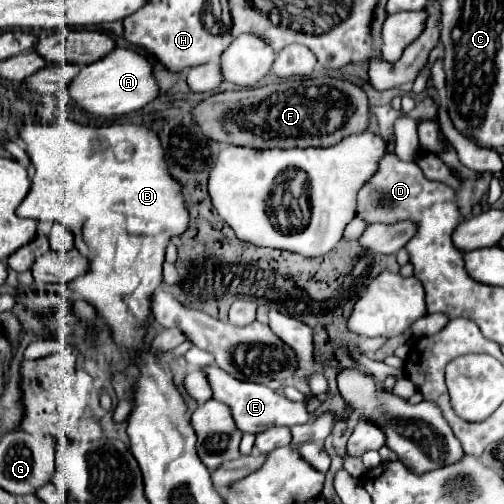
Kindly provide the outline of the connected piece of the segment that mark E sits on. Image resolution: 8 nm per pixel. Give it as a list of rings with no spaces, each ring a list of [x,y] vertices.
[[[204,366],[200,370],[206,374],[206,378],[212,386],[212,392],[214,392],[212,398],[222,404],[228,404],[232,418],[234,418],[238,430],[242,430],[242,432],[258,434],[260,430],[270,428],[270,426],[294,426],[294,424],[308,422],[308,410],[306,410],[306,404],[302,404],[302,402],[292,402],[292,400],[276,394],[274,390],[266,388],[264,384],[240,382],[216,366]]]

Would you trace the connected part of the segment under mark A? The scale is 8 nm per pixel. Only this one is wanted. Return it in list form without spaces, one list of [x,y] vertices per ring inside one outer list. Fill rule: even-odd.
[[[116,48],[104,60],[84,66],[80,70],[80,76],[76,76],[76,82],[68,86],[68,94],[84,110],[96,116],[128,114],[144,108],[148,102],[152,102],[160,94],[160,86],[152,70],[154,70],[154,64],[150,56],[132,48]]]

